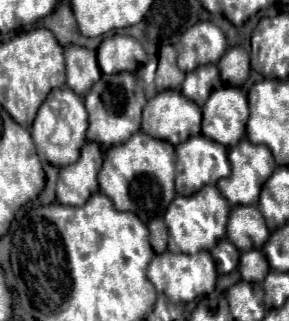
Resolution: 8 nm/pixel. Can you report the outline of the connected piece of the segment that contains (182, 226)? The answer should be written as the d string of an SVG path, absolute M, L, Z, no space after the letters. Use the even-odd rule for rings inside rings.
M216 186L202 188L192 196L176 196L163 216L169 234L167 249L174 254L210 252L216 246L216 242L226 234L228 214L230 204L228 200L224 200L224 196L220 196L220 190Z

